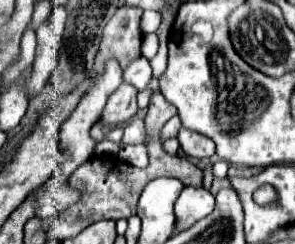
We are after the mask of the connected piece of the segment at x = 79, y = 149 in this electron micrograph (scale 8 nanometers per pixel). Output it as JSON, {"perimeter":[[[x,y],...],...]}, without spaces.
{"perimeter":[[[108,59],[108,63],[104,65],[104,73],[100,75],[100,79],[96,79],[96,83],[88,89],[88,93],[84,95],[84,99],[78,103],[78,107],[72,111],[72,115],[60,127],[60,135],[58,135],[60,149],[66,151],[66,155],[68,155],[68,159],[58,167],[60,173],[70,175],[76,167],[80,167],[86,159],[90,159],[94,155],[96,141],[90,137],[90,129],[100,119],[100,111],[104,109],[104,103],[108,101],[108,95],[112,95],[112,91],[116,91],[116,87],[120,87],[120,83],[122,83],[120,63],[116,63],[116,59]]]}

